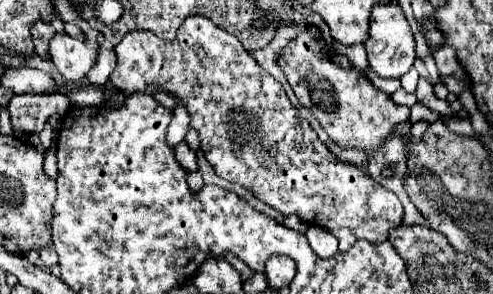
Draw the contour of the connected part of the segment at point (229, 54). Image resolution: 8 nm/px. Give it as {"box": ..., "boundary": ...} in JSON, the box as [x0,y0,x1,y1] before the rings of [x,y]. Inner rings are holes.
{"box":[109,16,403,252],"boundary":[[[189,16],[177,30],[177,38],[173,42],[165,42],[149,30],[133,30],[115,46],[115,54],[117,66],[109,80],[119,92],[125,96],[135,92],[165,92],[177,96],[185,104],[191,116],[189,126],[199,132],[201,150],[217,176],[227,182],[241,184],[257,200],[265,202],[283,216],[297,214],[305,224],[329,230],[339,240],[341,252],[347,252],[359,238],[379,244],[389,238],[391,228],[403,224],[403,206],[399,198],[391,190],[373,182],[353,164],[339,160],[317,138],[317,132],[309,126],[309,122],[301,118],[299,110],[293,108],[281,84],[271,78],[249,52],[245,52],[233,34],[219,28],[209,18]]]}

